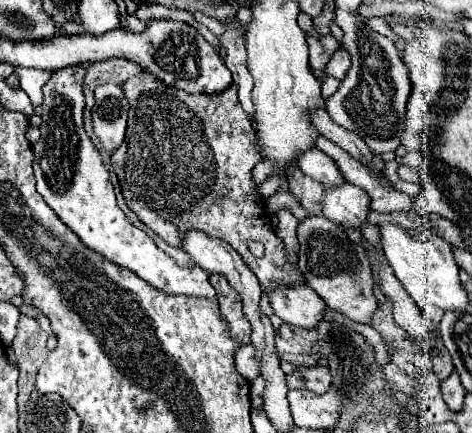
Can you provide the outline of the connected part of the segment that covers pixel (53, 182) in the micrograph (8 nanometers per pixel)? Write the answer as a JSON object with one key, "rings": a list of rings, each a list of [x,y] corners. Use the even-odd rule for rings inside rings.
{"rings":[[[67,66],[63,70],[57,70],[43,86],[45,100],[41,104],[41,140],[33,144],[37,192],[53,208],[59,220],[67,224],[85,246],[89,246],[103,258],[135,272],[139,278],[167,294],[215,298],[215,288],[209,284],[209,274],[205,270],[201,270],[199,266],[191,270],[179,268],[163,250],[155,246],[155,242],[141,228],[133,226],[123,210],[117,206],[109,172],[105,170],[97,148],[83,130],[83,78],[85,68]]]}

